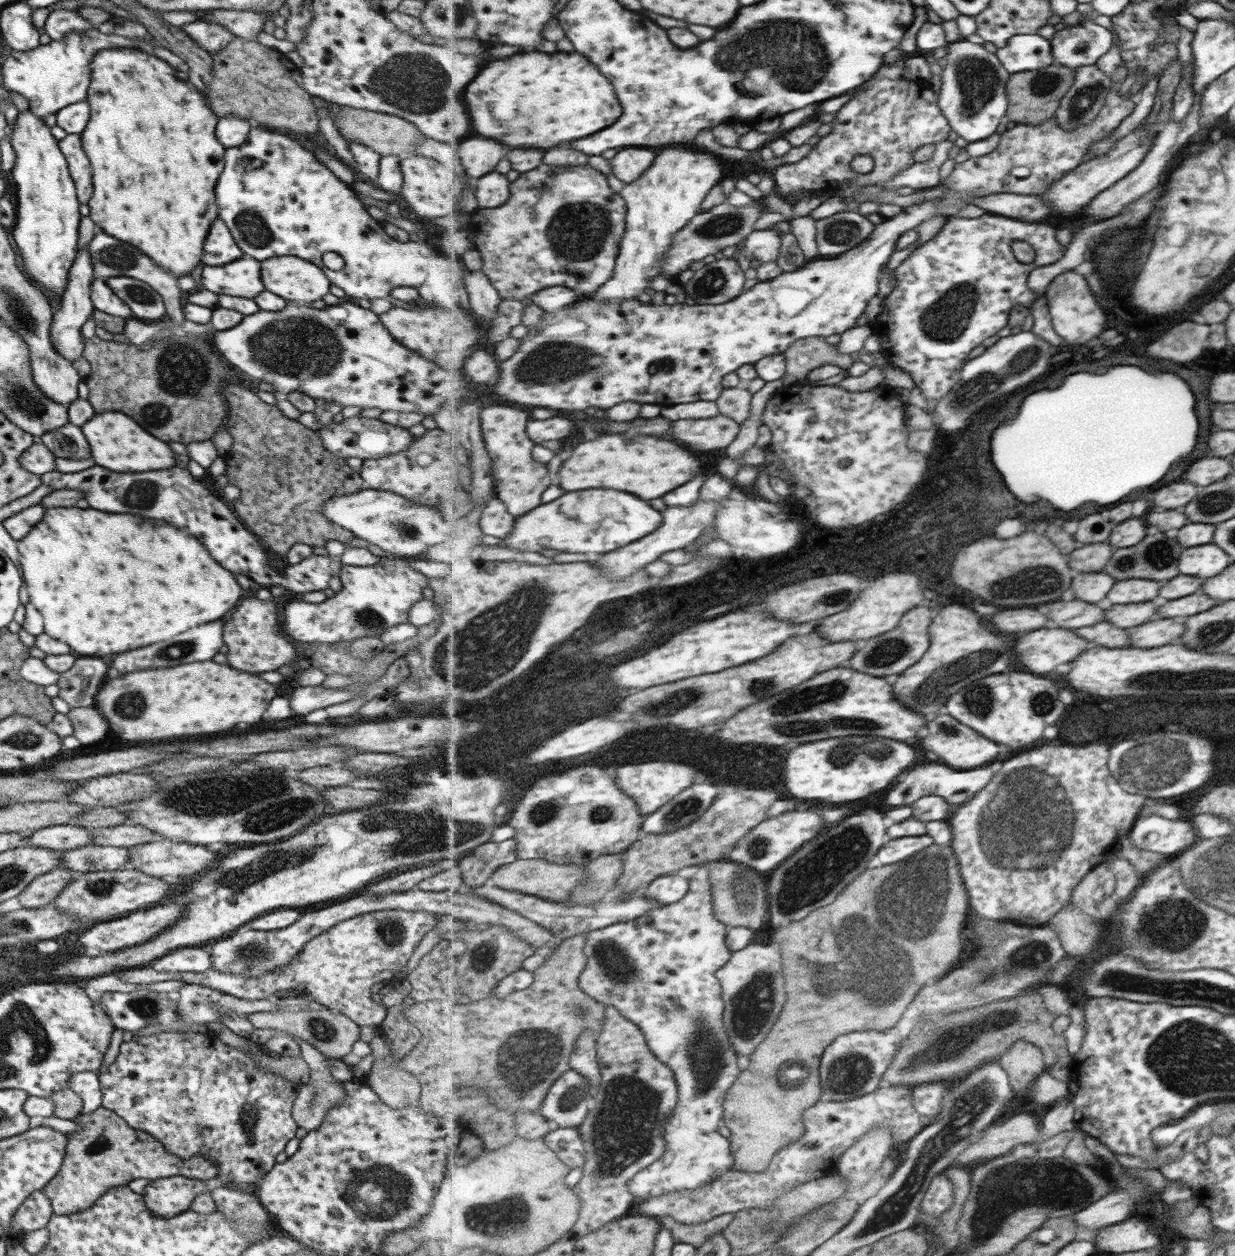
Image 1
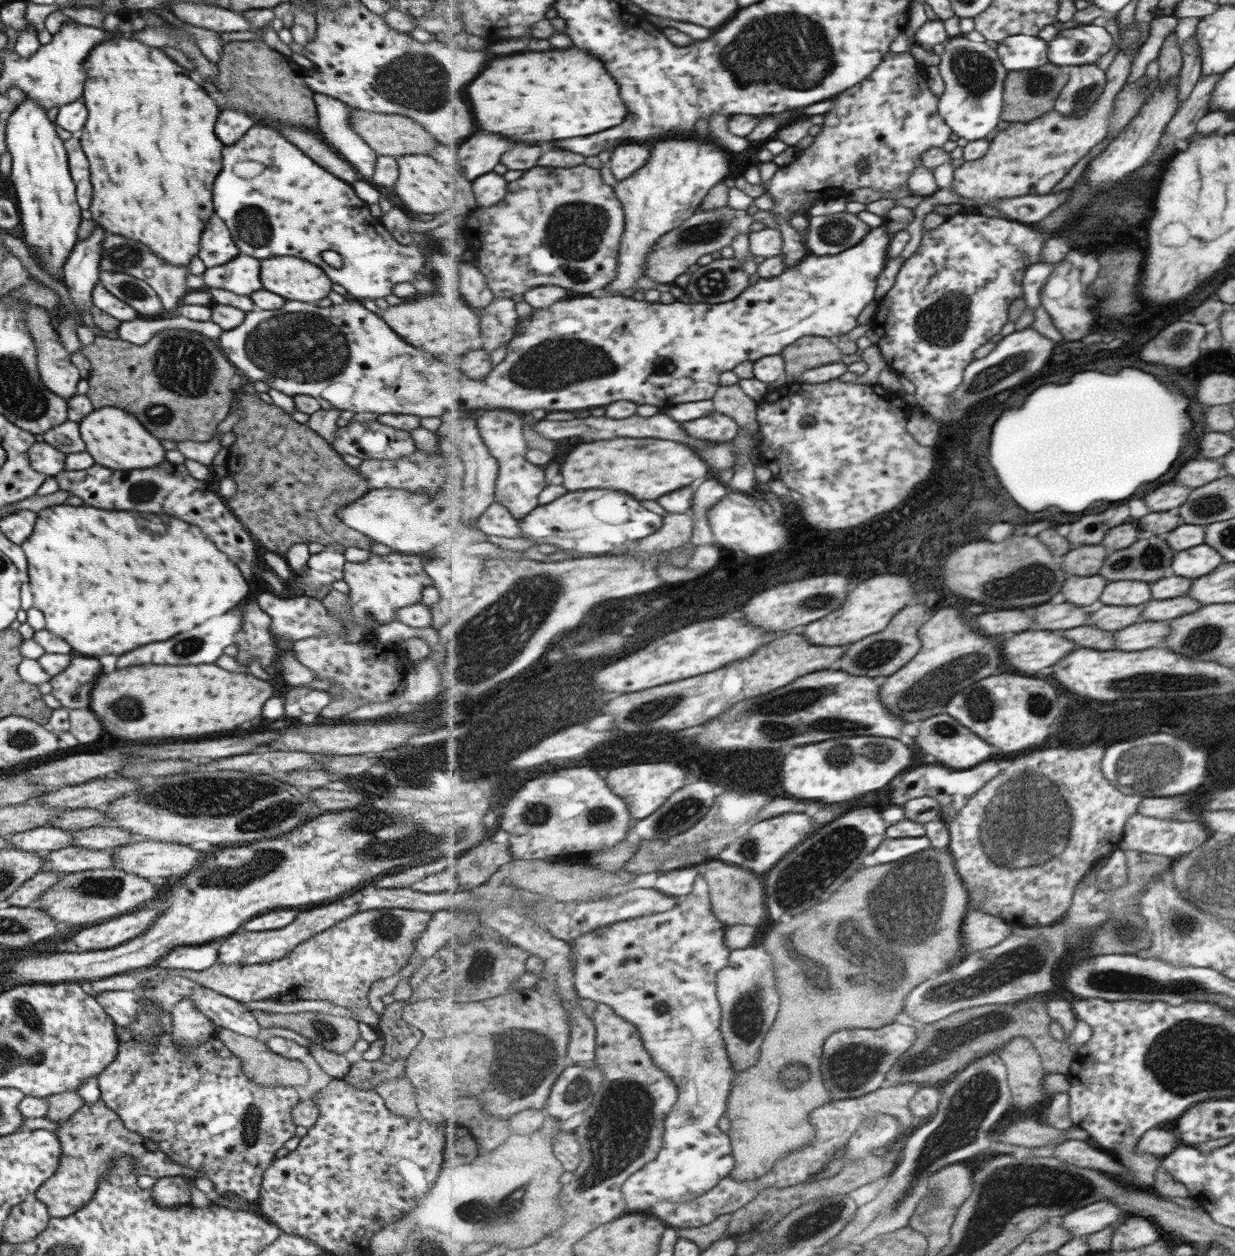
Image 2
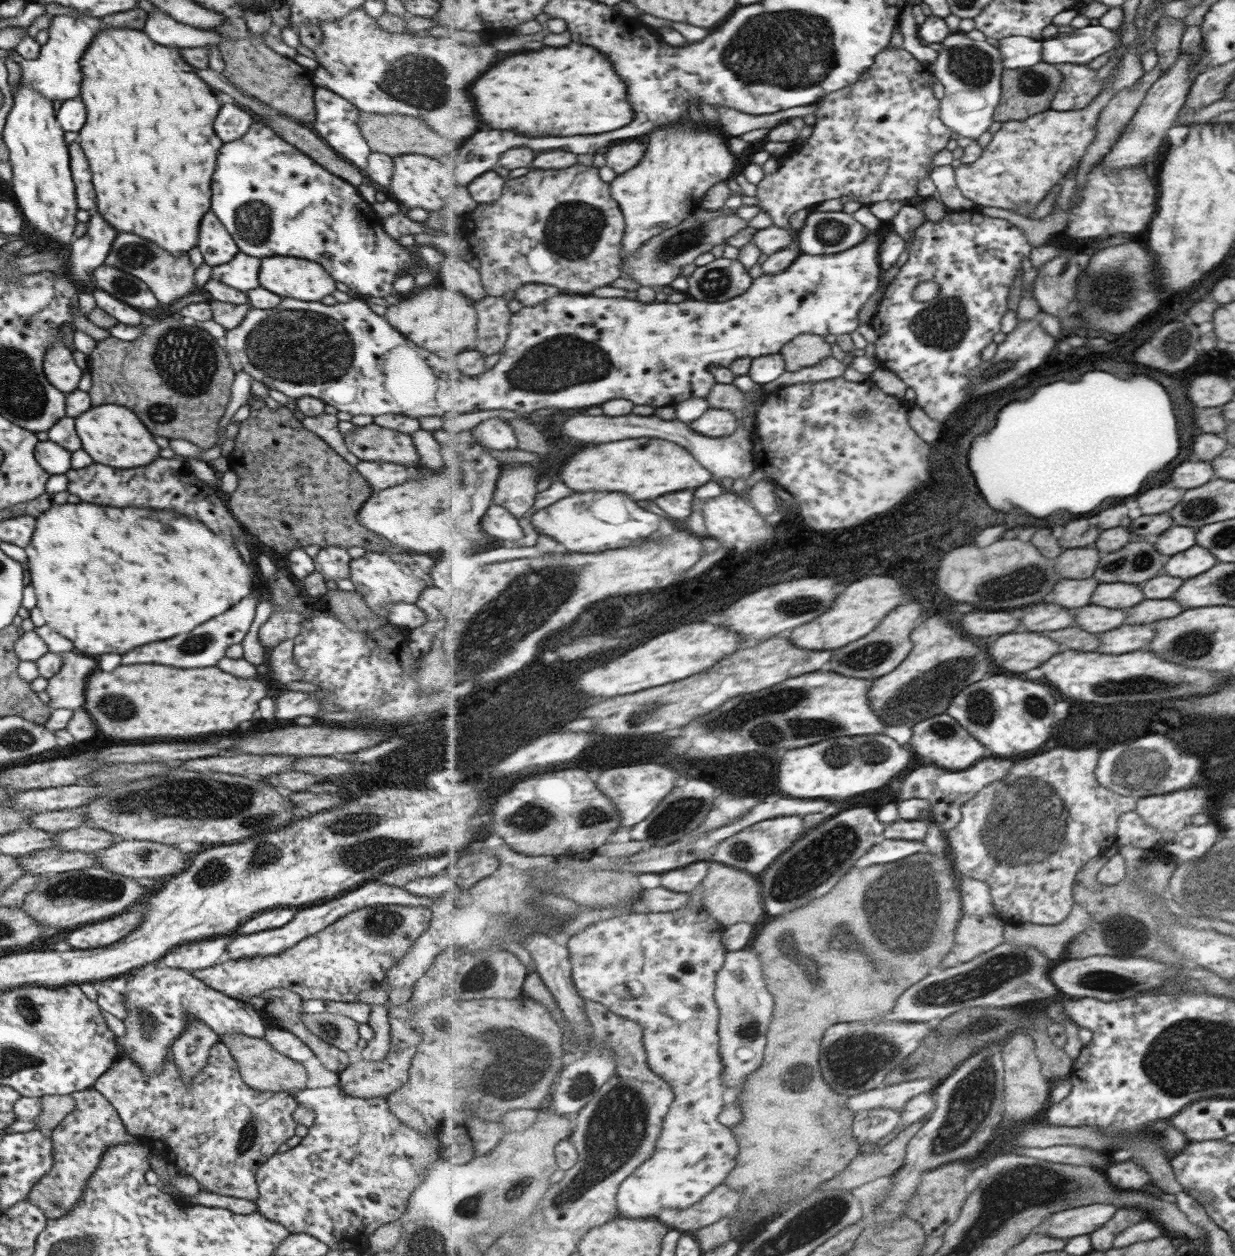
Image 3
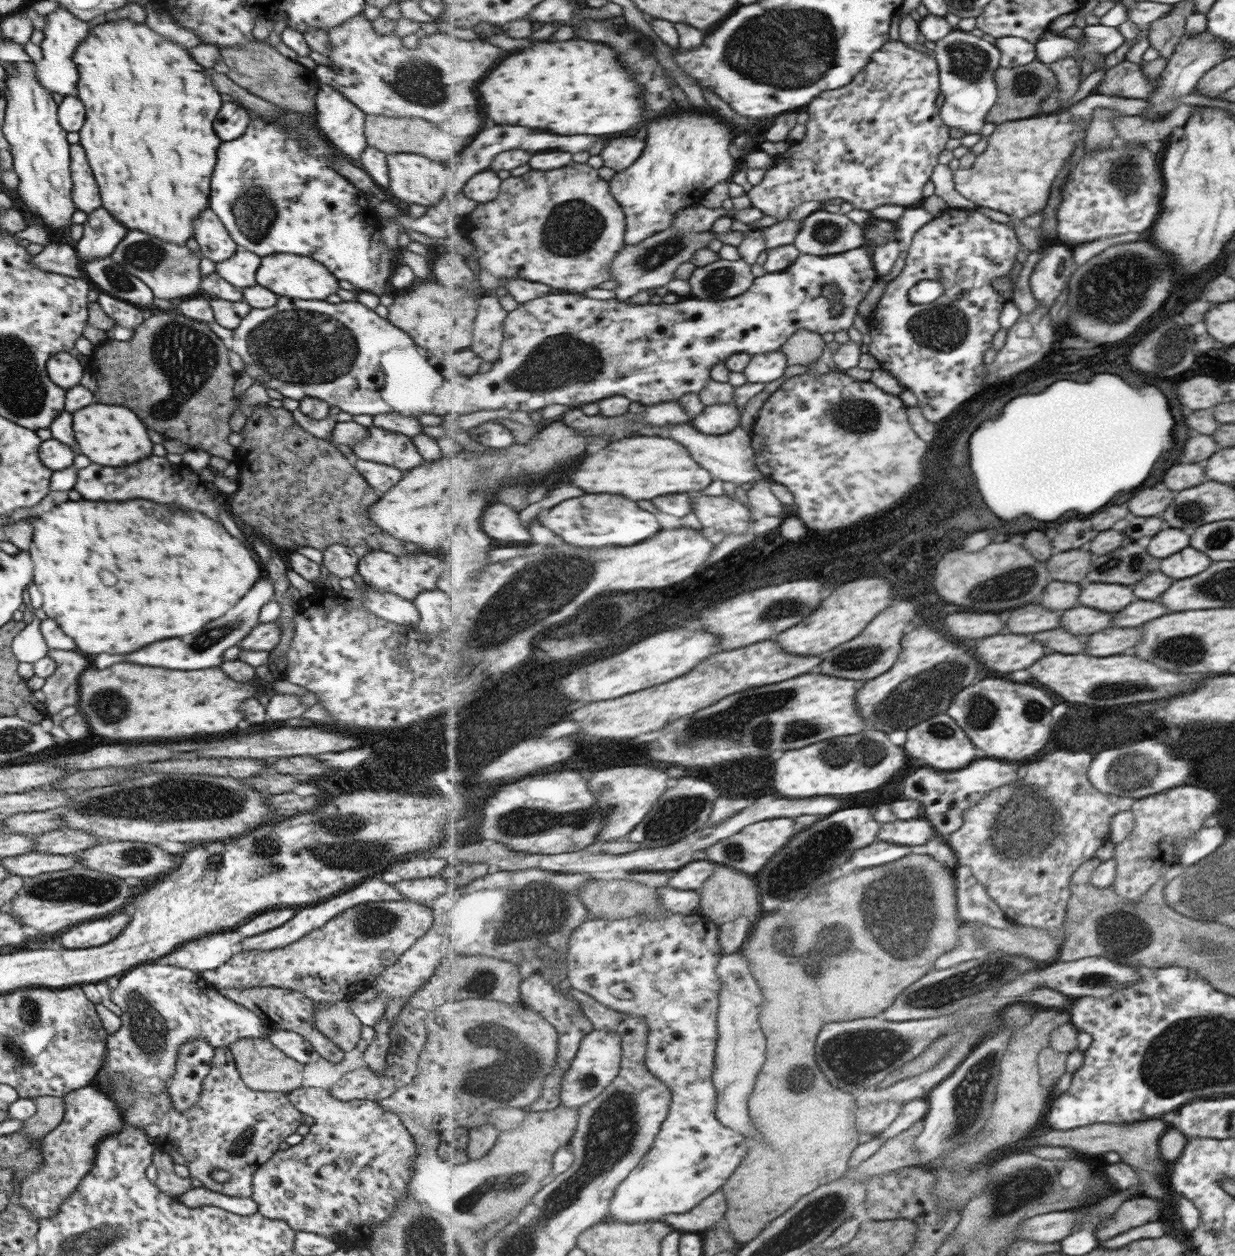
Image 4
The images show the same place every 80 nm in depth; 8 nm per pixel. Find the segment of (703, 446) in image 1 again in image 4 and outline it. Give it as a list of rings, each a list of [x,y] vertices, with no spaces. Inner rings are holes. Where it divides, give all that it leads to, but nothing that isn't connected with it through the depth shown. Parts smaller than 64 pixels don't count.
[[[735,403],[716,404],[706,407],[704,411],[693,419],[693,426],[701,432],[712,435],[722,435],[739,426],[741,411]]]

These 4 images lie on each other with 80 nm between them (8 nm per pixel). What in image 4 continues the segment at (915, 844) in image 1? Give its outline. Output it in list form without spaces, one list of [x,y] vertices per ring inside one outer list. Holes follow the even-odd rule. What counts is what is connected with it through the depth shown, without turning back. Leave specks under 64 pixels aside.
[[[879,840],[865,848],[856,850],[847,862],[847,870],[881,866],[895,862],[908,854],[923,854],[924,850],[923,846],[901,846]]]

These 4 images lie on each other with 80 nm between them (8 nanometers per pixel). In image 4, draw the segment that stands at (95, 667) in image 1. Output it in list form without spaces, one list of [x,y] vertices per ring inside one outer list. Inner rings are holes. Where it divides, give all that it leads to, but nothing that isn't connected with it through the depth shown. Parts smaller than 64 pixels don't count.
[[[48,649],[46,656],[55,663],[55,670],[45,678],[40,690],[45,696],[45,711],[53,718],[64,706],[75,706],[79,696],[79,674],[89,662],[71,650]]]

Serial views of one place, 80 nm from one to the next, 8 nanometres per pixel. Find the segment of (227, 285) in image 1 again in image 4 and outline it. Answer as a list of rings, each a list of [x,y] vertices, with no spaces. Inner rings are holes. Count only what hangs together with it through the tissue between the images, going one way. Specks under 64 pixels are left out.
[[[239,249],[227,260],[215,263],[215,274],[229,282],[231,286],[242,290],[245,286],[253,286],[255,271],[260,263],[260,256],[255,253]]]

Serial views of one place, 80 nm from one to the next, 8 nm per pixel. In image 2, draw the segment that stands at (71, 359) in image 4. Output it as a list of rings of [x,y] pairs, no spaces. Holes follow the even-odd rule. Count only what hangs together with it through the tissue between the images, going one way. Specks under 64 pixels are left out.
[[[17,288],[6,292],[5,298],[7,303],[5,306],[15,310],[20,314],[20,319],[25,319],[25,326],[30,330],[36,348],[36,367],[39,373],[40,381],[45,385],[48,391],[51,391],[59,398],[67,400],[76,394],[75,384],[79,382],[80,376],[74,364],[71,364],[70,354],[63,348],[59,342],[59,337],[55,332],[54,321],[45,313],[45,309],[37,307],[37,305],[25,305],[19,301],[19,296],[16,294]]]

